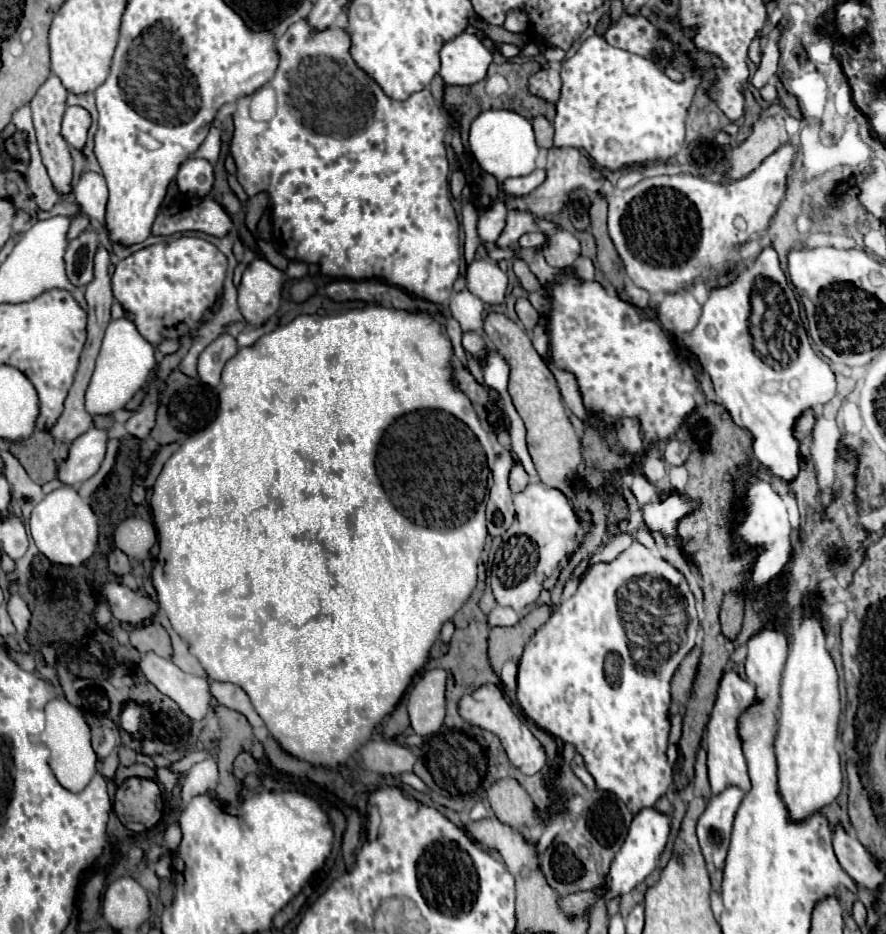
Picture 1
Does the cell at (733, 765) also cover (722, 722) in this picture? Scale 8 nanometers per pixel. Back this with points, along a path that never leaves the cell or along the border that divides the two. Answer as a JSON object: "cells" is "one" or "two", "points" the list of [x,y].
{"cells":"one","points":[[734,764]]}

